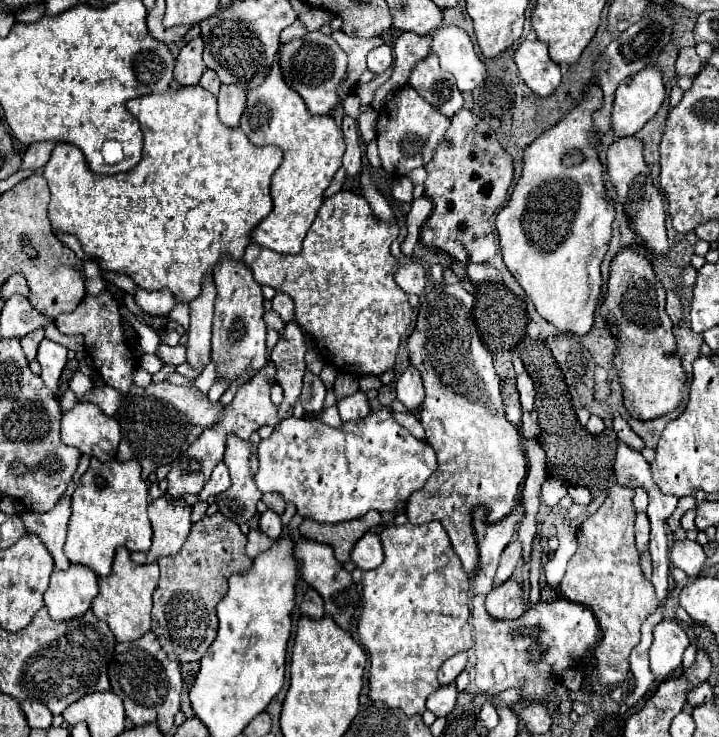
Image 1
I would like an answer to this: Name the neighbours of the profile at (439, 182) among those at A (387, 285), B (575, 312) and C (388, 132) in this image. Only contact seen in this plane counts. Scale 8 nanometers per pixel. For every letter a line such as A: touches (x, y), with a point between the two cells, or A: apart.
A: apart
B: touches (495, 227)
C: touches (438, 143)

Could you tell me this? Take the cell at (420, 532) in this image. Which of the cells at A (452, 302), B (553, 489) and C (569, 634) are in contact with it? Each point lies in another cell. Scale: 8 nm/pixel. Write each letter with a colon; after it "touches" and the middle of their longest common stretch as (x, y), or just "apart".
A: touches (449, 540)
B: apart
C: touches (470, 622)

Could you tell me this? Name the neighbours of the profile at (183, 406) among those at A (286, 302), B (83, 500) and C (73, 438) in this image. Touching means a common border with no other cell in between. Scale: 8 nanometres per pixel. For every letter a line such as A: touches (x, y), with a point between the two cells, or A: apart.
A: apart
B: touches (139, 465)
C: touches (120, 435)

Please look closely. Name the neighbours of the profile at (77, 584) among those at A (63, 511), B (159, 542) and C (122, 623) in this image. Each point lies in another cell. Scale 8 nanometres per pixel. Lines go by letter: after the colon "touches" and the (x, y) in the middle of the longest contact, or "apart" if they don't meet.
A: touches (64, 569)
B: apart
C: touches (97, 593)

